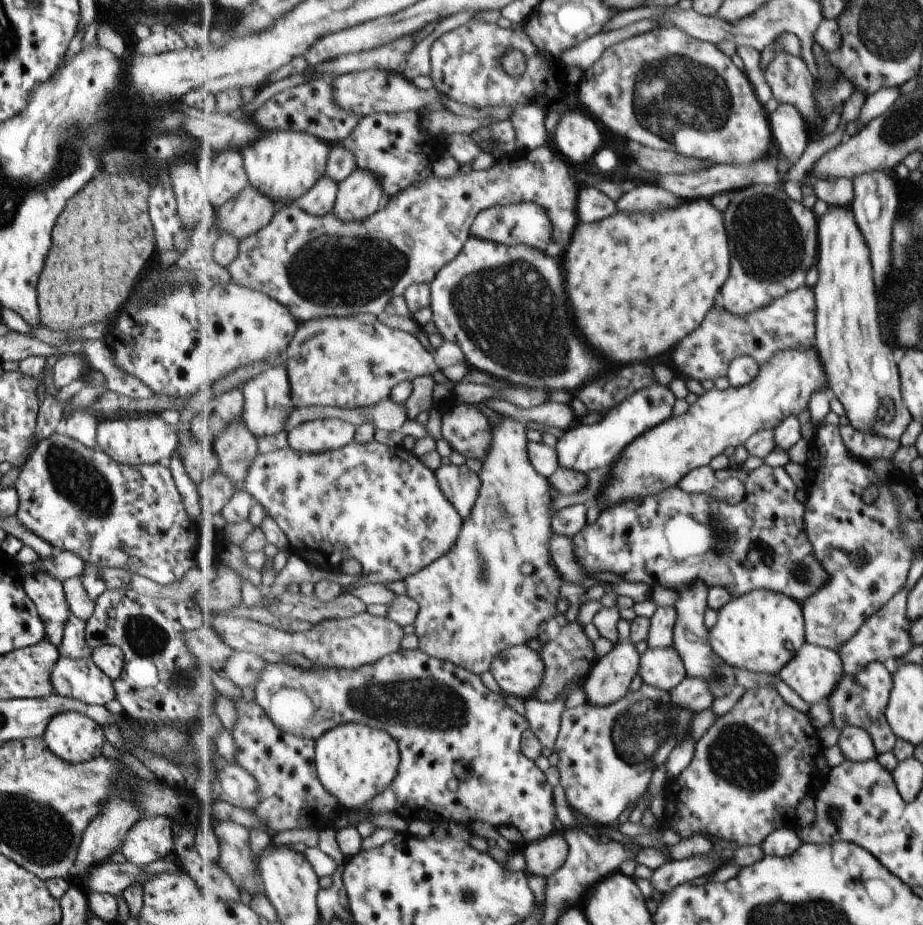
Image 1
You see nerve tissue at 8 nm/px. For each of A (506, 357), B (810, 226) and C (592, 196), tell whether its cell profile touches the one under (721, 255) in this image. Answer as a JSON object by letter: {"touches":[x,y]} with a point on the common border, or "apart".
{"A":{"touches":[575,317]},"B":{"touches":[730,251]},"C":{"touches":[600,220]}}

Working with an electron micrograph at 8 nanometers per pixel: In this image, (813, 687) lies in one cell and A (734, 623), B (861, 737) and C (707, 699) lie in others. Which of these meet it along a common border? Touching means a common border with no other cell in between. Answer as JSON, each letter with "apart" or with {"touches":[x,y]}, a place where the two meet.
{"A":{"touches":[791,659]},"B":"apart","C":"apart"}

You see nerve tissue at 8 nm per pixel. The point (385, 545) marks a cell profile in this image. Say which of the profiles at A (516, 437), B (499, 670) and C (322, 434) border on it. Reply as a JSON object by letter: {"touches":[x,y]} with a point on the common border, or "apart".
{"A":{"touches":[441,557]},"B":"apart","C":{"touches":[319,453]}}

